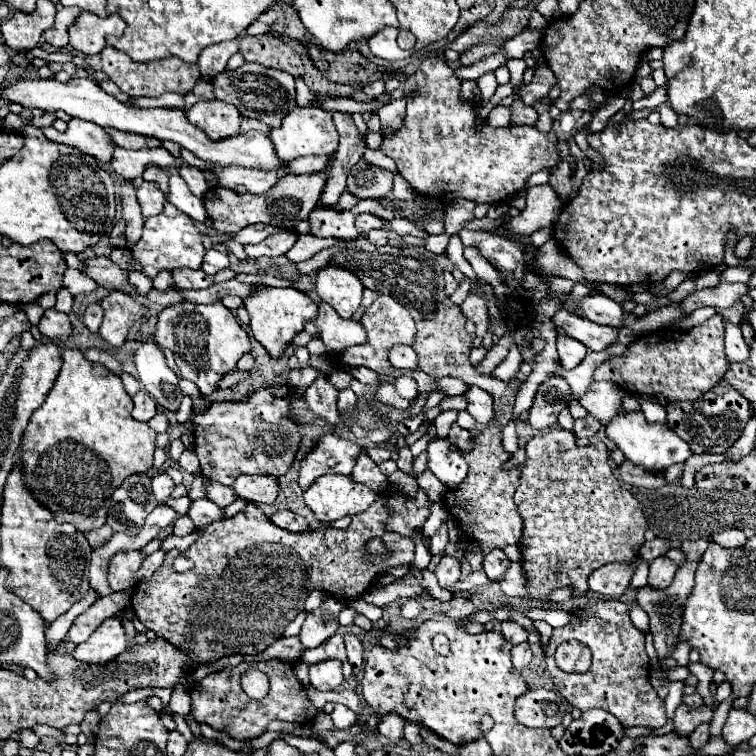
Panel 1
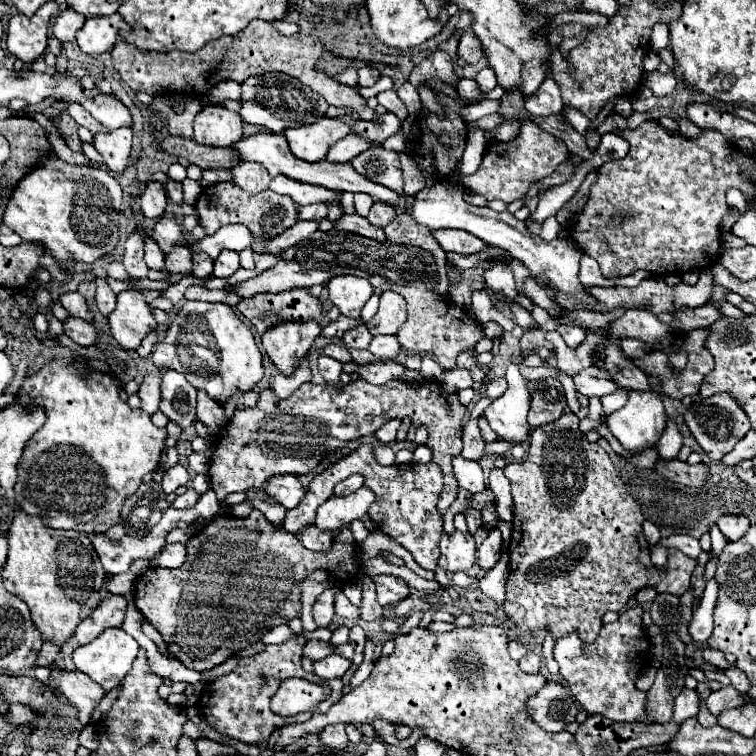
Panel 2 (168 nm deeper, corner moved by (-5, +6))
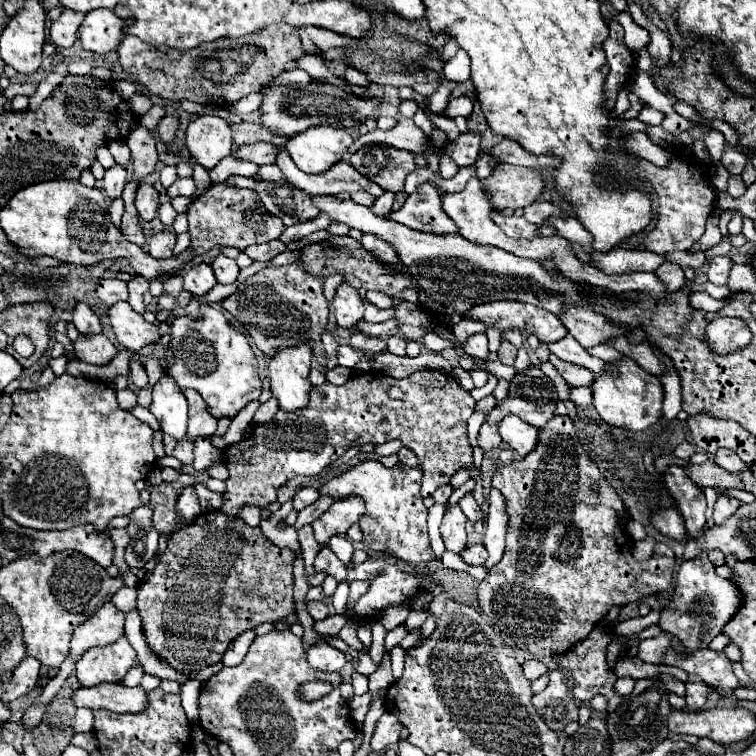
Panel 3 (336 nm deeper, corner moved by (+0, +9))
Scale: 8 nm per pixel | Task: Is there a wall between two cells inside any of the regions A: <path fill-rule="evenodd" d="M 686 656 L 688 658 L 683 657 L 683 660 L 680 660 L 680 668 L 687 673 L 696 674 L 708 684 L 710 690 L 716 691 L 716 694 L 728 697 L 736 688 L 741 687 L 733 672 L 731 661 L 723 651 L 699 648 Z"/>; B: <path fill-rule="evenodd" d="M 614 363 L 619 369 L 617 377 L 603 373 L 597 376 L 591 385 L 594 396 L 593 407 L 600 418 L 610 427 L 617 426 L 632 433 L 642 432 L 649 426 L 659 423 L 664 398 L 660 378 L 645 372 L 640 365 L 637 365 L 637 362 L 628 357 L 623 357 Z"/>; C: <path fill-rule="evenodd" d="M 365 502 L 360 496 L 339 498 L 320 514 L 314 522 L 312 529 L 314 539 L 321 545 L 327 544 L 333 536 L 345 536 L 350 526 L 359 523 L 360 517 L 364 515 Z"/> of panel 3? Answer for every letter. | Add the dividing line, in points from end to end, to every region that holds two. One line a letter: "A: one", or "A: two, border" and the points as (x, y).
A: one
B: one
C: one

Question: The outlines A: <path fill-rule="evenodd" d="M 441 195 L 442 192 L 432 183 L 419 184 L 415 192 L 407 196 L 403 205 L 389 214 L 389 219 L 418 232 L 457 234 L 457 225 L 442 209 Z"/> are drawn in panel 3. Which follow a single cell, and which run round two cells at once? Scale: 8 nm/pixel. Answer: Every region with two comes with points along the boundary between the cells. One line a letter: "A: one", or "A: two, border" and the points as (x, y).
A: one

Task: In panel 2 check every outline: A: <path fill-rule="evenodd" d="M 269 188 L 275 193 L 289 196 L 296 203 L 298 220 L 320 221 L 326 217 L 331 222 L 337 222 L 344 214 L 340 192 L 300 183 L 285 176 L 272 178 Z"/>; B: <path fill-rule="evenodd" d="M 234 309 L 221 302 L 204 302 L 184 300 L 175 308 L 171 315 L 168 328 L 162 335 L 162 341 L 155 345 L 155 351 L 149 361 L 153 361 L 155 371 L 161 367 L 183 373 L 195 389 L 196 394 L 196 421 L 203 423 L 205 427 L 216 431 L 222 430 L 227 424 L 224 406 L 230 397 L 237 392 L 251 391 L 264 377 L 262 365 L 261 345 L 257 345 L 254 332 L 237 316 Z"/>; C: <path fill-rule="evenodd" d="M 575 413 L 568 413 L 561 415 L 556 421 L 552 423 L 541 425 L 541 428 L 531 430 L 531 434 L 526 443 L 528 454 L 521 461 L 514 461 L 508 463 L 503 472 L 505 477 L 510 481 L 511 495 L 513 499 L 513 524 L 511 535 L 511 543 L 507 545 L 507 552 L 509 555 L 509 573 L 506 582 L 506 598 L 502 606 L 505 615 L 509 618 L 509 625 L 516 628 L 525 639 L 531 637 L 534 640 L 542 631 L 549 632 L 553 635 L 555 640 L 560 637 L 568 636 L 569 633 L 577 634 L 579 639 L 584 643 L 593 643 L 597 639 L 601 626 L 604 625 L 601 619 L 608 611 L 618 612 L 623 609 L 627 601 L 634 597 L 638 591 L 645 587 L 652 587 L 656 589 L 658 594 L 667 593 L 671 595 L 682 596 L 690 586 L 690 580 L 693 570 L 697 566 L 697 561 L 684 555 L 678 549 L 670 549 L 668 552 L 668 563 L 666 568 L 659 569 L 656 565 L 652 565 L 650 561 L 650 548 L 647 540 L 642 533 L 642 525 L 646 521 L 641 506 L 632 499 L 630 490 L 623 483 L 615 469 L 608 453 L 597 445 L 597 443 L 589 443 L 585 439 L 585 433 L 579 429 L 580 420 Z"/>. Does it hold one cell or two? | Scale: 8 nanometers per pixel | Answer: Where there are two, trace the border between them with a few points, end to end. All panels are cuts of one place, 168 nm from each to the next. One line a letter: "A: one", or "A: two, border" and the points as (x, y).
A: two, border (296, 206), (323, 203), (327, 208), (326, 216)
B: two, border (198, 390), (201, 389), (223, 406)
C: one

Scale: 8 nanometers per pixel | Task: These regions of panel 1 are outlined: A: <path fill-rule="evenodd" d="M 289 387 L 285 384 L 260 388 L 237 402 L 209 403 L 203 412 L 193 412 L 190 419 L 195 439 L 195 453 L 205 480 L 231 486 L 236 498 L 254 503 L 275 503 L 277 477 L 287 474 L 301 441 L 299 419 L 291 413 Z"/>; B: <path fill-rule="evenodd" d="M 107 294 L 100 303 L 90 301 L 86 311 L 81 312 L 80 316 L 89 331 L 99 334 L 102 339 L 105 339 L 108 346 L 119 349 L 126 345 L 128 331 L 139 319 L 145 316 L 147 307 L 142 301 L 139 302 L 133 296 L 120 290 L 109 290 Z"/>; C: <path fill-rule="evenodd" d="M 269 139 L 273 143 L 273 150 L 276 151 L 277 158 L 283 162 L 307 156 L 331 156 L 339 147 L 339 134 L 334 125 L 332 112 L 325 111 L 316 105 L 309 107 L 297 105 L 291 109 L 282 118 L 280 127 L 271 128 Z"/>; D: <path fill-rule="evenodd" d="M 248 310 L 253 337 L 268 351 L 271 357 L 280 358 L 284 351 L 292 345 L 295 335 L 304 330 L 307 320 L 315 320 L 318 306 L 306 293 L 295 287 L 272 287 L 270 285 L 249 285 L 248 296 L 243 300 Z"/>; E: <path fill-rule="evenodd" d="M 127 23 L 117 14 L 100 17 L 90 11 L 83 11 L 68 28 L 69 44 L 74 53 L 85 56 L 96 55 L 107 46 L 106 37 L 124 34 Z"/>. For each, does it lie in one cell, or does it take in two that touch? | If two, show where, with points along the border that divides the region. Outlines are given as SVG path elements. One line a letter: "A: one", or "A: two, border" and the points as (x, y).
A: two, border (276, 477), (273, 475), (241, 473), (230, 485)
B: two, border (99, 303), (102, 310), (102, 319), (98, 328), (99, 333)
C: one
D: one
E: one

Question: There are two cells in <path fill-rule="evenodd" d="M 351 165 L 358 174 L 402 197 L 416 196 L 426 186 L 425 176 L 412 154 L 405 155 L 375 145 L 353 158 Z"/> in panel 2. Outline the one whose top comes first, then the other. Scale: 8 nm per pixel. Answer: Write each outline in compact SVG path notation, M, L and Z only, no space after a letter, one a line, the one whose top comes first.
M375 145L353 158L351 165L366 179L384 185L399 196L405 196L404 178L398 152Z
M400 152L398 154L404 178L404 194L416 196L426 186L425 176L421 169L418 169L412 154L405 155L405 153Z

